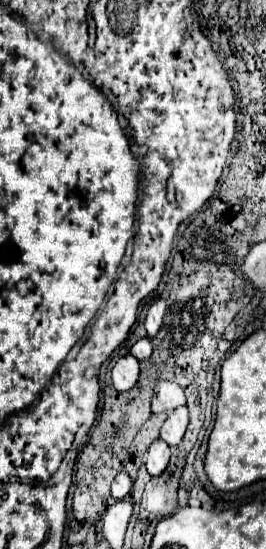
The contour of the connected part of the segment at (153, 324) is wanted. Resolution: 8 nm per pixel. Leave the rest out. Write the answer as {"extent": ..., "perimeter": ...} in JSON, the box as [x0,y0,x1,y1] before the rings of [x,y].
{"extent":[144,298,166,338],"perimeter":[[[158,298],[158,300],[150,306],[150,310],[148,310],[148,314],[146,314],[146,322],[144,322],[146,332],[148,332],[150,338],[158,334],[160,324],[162,324],[162,318],[164,318],[164,312],[166,312],[166,300],[164,300],[164,298]]]}

